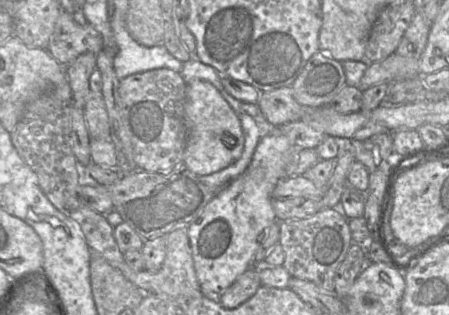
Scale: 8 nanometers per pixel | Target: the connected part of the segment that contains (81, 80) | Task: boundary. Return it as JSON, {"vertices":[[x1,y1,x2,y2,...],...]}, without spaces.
{"vertices":[[86,52,66,66,67,79,73,94,75,107,83,107,91,94,89,79,96,69,97,54]]}

